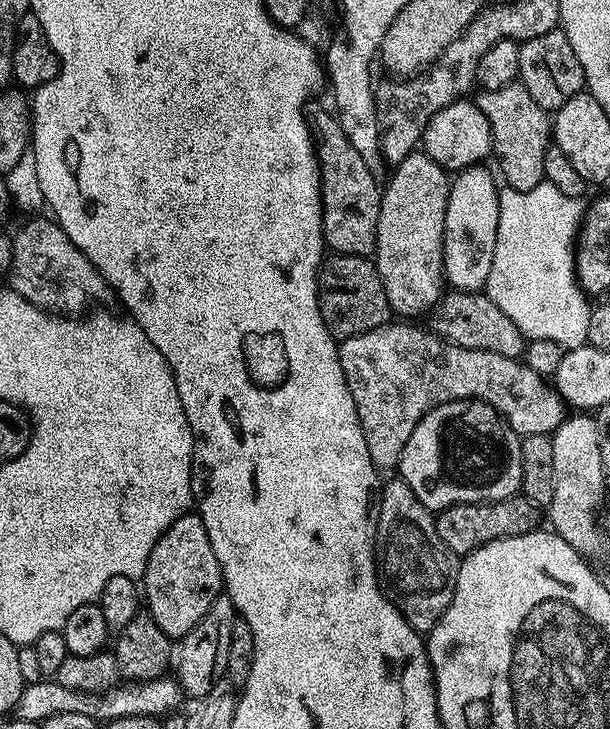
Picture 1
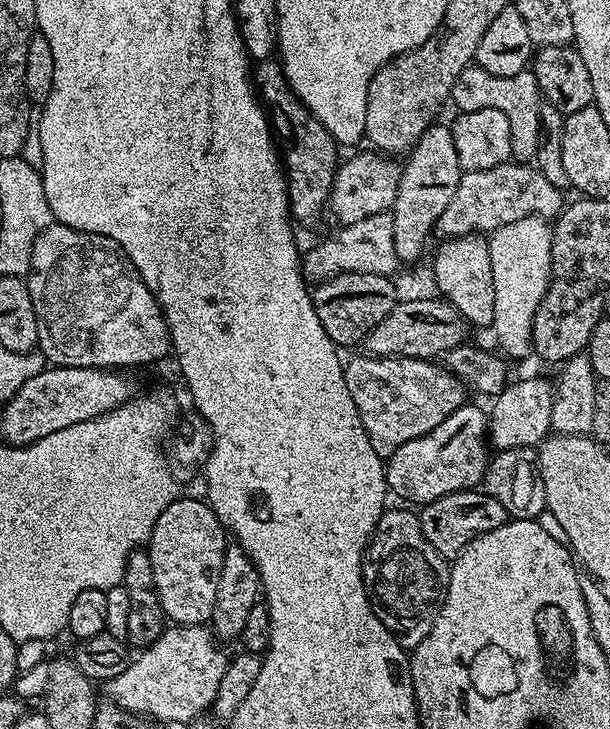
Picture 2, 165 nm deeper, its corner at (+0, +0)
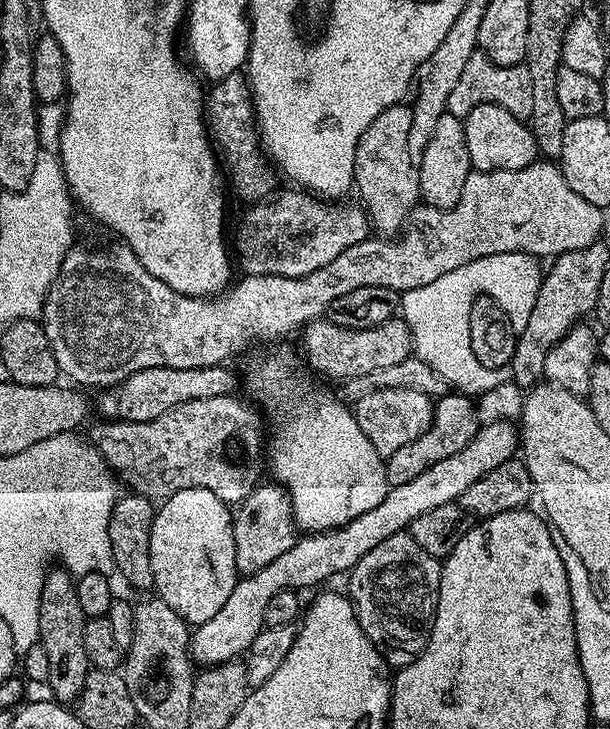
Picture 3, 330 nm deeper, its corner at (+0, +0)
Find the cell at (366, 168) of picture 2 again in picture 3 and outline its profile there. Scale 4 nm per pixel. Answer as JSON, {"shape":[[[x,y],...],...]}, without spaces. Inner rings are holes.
{"shape":[[[304,190],[296,191],[300,192],[284,192],[280,197],[277,195],[267,202],[253,203],[249,207],[252,209],[241,218],[240,229],[236,232],[236,244],[234,240],[234,256],[238,261],[239,271],[240,268],[242,270],[241,273],[250,276],[270,275],[286,278],[306,276],[333,262],[334,258],[342,254],[347,247],[354,246],[355,243],[360,243],[370,236],[368,214],[359,203],[327,204],[324,198],[317,198]]]}

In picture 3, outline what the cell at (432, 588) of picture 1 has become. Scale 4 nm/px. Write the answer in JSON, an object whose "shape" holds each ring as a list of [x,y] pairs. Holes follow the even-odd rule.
{"shape":[[[411,531],[390,534],[370,554],[362,554],[352,571],[347,573],[347,599],[352,602],[356,619],[364,627],[366,638],[380,649],[393,669],[414,662],[426,650],[436,621],[440,597],[441,561],[435,560],[418,542]]]}

